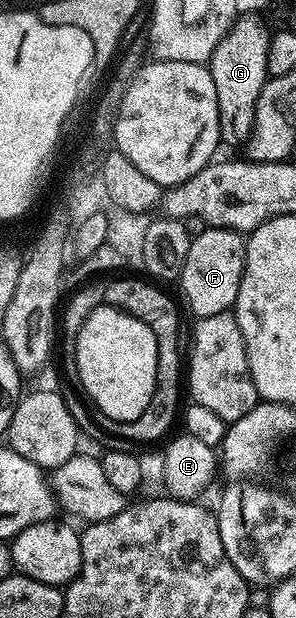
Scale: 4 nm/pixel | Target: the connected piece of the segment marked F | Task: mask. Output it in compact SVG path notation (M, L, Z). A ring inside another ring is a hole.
M210 227L200 237L191 241L188 255L180 276L182 295L194 317L212 317L212 313L231 310L240 293L240 281L244 277L246 239L243 232L230 231L226 227Z

